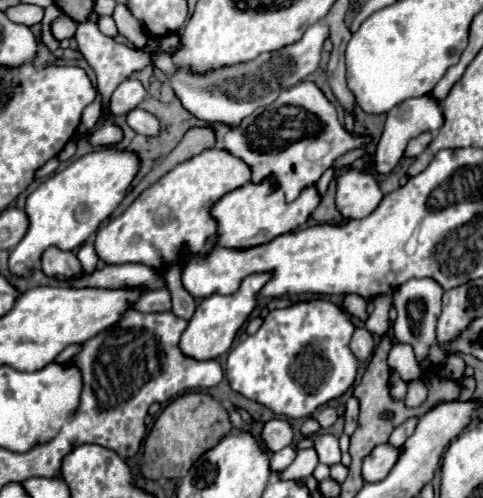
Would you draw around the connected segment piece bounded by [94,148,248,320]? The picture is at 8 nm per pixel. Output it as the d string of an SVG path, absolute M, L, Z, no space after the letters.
M216 148L204 150L172 168L158 182L148 186L118 218L102 226L94 240L96 254L104 264L140 262L162 270L172 294L172 312L190 320L196 304L184 286L180 286L184 254L200 254L204 244L216 234L216 226L212 226L212 218L208 218L208 206L244 184L248 184L248 166L244 166L240 158L232 158L232 154L224 154L224 150Z

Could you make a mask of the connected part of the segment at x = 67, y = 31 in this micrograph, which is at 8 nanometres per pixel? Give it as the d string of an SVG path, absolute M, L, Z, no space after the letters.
M64 14L52 22L52 34L56 40L64 40L64 38L74 36L74 30L76 30L76 22L72 22L72 18L68 18Z

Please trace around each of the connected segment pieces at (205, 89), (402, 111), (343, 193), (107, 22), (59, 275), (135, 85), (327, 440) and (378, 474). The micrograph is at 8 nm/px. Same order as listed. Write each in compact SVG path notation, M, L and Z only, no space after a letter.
M316 22L314 26L310 26L310 28L304 32L304 38L302 38L300 42L296 42L296 44L292 44L292 46L286 46L284 50L278 50L276 54L260 54L260 58L256 58L256 62L242 62L240 66L228 66L228 68L224 68L224 70L216 70L216 74L204 74L204 78L192 78L192 74L168 74L168 72L164 72L164 74L170 78L170 84L172 84L174 92L178 94L178 98L182 100L184 108L186 108L186 110L190 110L190 112L192 112L196 118L200 118L200 120L206 120L206 122L210 122L210 124L230 124L230 126L238 126L238 124L240 124L240 120L242 120L242 118L246 118L248 114L252 114L256 108L260 108L260 106L264 106L264 104L270 104L270 102L274 102L282 90L286 90L286 88L290 88L290 86L298 84L302 78L306 78L308 74L312 74L312 72L314 72L314 70L318 68L318 64L320 64L322 46L324 46L324 40L326 40L328 36L330 36L330 30L328 30L328 26L326 26L324 22Z
M430 92L428 94L422 94L422 96L416 96L416 98L408 98L404 100L400 106L394 106L390 112L388 112L388 118L386 118L386 124L384 124L384 132L382 132L382 138L378 142L378 148L374 152L374 170L380 172L380 174L386 174L390 172L402 158L404 154L404 148L406 144L416 138L420 132L432 132L436 134L438 128L444 124L444 114L442 114L442 104L440 100L436 100Z
M352 166L338 168L336 174L336 208L346 220L364 218L380 204L382 192L374 176L354 170Z
M100 16L98 20L98 28L102 34L110 36L110 38L116 38L118 36L118 28L116 28L116 22L112 16Z
M52 246L52 250L44 252L42 272L48 278L54 278L58 282L66 282L72 278L80 278L82 266L80 266L80 260L76 258L74 252L62 252L62 250L56 250Z
M126 78L112 94L112 106L110 112L126 114L128 110L136 108L146 98L146 90L142 88L142 82L136 78Z
M320 434L314 438L314 448L318 452L318 458L322 464L334 466L340 464L340 448L338 448L338 438L332 434Z
M390 444L376 446L376 450L372 450L362 466L364 482L380 482L386 478L388 470L392 470L392 462L396 462L396 454L400 454L400 450Z

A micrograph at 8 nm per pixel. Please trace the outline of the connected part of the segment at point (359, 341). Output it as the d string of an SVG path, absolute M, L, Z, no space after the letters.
M358 328L350 340L350 350L358 362L366 362L374 350L374 336L366 328Z

